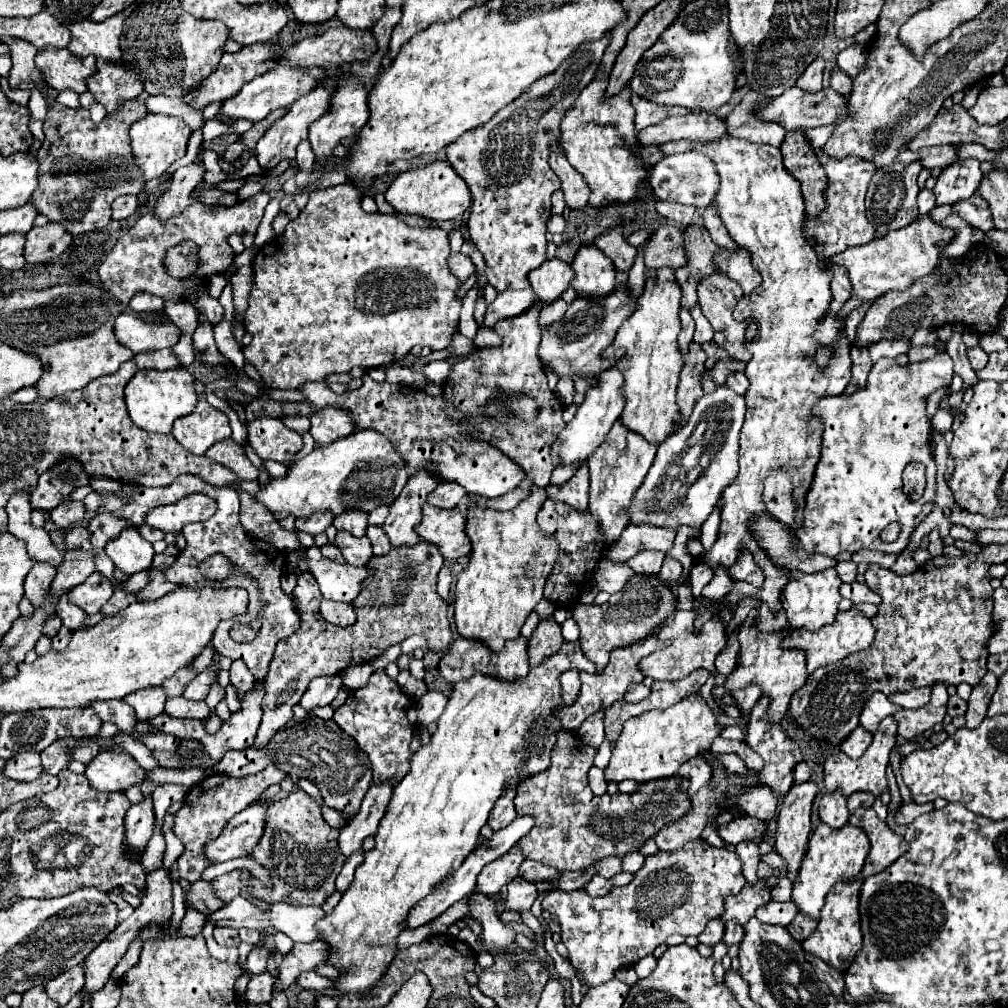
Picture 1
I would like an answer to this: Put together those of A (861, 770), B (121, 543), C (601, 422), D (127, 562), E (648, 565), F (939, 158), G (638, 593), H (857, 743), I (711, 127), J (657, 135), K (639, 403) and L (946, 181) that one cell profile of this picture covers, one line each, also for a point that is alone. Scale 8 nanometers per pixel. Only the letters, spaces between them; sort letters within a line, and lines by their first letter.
A
B D
C
E
F
G
H
I J
K
L

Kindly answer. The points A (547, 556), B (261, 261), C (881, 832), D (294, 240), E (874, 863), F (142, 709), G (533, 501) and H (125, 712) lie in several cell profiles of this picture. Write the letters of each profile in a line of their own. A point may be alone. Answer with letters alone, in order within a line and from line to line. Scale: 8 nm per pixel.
A G
B D
C E
F
H

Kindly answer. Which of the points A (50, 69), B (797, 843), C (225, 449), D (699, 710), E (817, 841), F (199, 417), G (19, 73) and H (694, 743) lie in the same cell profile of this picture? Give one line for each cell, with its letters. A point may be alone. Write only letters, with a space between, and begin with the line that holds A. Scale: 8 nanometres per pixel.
A
B
C
D H
E
F
G

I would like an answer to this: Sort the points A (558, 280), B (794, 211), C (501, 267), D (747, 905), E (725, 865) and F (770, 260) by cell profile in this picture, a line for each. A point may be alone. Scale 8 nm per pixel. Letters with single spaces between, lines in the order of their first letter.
A
B F
C
D
E

